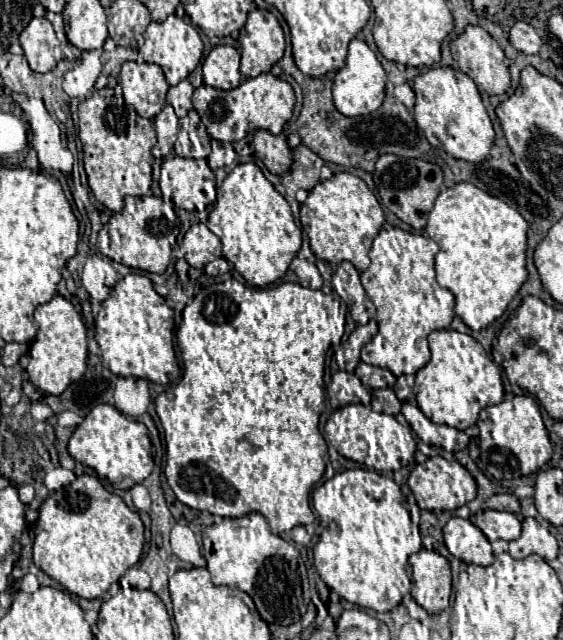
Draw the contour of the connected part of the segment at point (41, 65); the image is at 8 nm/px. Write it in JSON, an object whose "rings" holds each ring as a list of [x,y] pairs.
{"rings":[[[34,18],[20,34],[20,44],[30,68],[38,74],[50,72],[64,58],[61,44],[48,18]]]}

